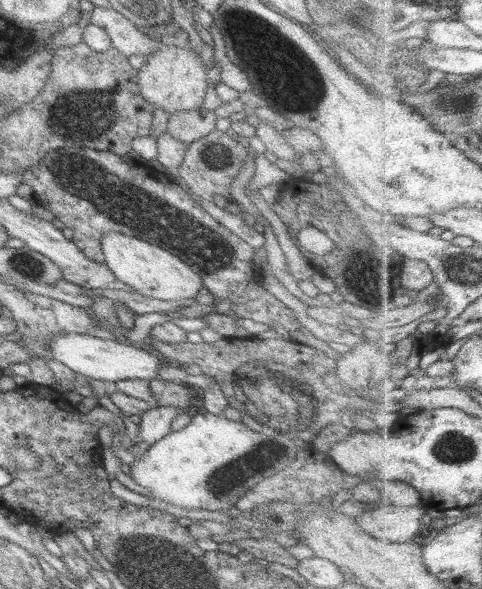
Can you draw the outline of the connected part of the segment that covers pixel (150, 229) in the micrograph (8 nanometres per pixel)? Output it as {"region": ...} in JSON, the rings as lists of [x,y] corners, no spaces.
{"region":[[[66,147],[46,152],[35,167],[20,175],[21,183],[27,184],[33,191],[34,202],[53,214],[63,226],[73,231],[70,240],[89,260],[104,264],[100,249],[100,240],[108,232],[118,232],[144,240],[149,244],[164,248],[173,253],[181,262],[189,265],[199,276],[202,287],[212,294],[215,303],[226,300],[230,312],[237,318],[260,322],[269,329],[293,332],[300,327],[291,310],[287,310],[277,298],[273,298],[262,286],[261,273],[252,267],[252,246],[231,234],[212,216],[209,216],[171,177],[161,176],[161,169],[153,172],[156,165],[135,162],[126,155],[116,155],[109,151],[95,151],[79,147]]]}

